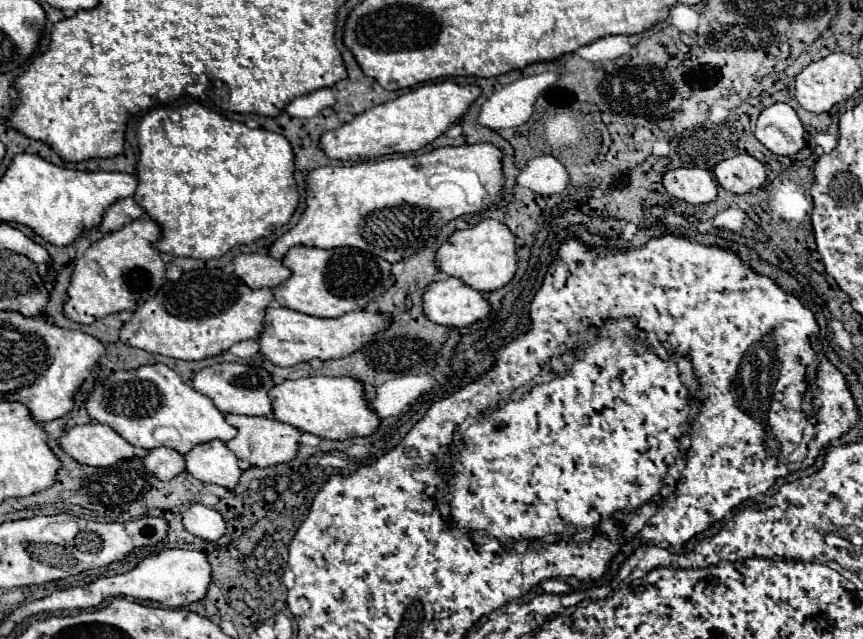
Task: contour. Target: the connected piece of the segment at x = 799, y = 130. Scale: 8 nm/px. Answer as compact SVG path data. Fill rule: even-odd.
M775 103L757 119L755 137L773 153L793 157L805 145L805 129L787 103Z

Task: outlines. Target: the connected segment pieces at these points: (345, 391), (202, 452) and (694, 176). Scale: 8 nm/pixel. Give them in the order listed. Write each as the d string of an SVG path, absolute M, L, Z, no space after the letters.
M313 375L283 381L269 389L269 399L273 405L273 417L277 421L321 439L345 441L353 437L367 437L373 435L379 427L379 417L363 397L363 385L359 385L359 381L351 381L351 377Z
M223 441L195 445L185 455L185 471L201 483L215 483L227 489L233 489L241 475L237 457L225 447Z
M701 167L671 169L663 175L663 185L669 195L687 203L711 203L717 197L717 181Z

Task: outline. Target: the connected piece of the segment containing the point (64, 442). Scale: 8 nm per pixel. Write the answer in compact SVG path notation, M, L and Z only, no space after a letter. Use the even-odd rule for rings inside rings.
M87 423L65 431L57 439L59 447L77 463L93 467L111 467L117 461L145 457L149 451L123 441L111 427L101 423Z

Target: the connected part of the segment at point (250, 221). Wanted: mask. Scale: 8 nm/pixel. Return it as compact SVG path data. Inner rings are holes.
M199 103L193 105L183 105L183 107L157 107L151 109L147 115L143 115L137 123L135 129L137 141L139 141L139 163L137 163L137 189L133 193L135 203L159 225L161 229L161 239L153 243L153 247L161 253L173 255L173 257L193 257L193 259L211 259L211 257L221 257L225 255L231 247L237 247L241 243L251 243L259 237L267 237L271 235L277 227L283 227L285 223L289 223L291 215L297 209L297 201L299 201L299 193L295 189L295 179L293 179L293 153L291 153L291 145L289 141L273 131L265 131L265 129L249 129L245 123L227 119Z

